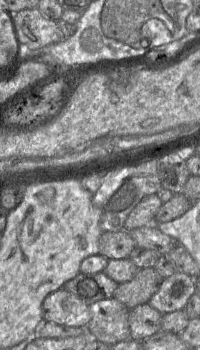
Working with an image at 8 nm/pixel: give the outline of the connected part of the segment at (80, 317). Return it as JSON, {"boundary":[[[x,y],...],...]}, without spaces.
{"boundary":[[[63,287],[44,299],[42,315],[44,321],[85,329],[91,319],[89,305]]]}

